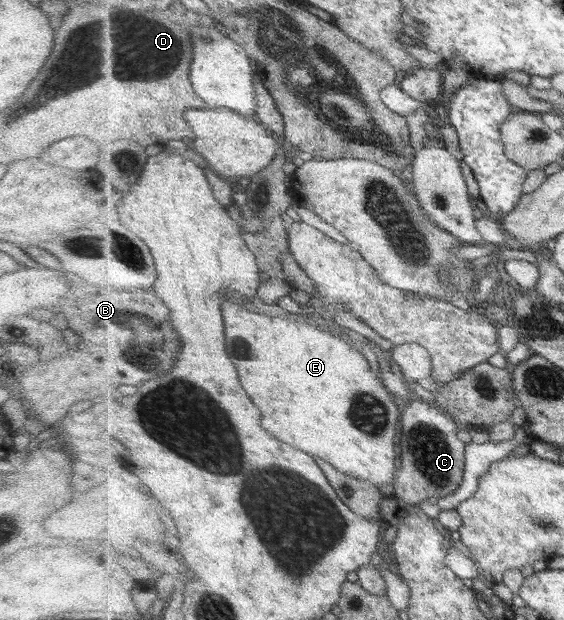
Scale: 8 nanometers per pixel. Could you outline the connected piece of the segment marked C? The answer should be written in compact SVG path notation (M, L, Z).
M414 398L408 408L402 413L402 436L400 438L401 462L395 473L394 497L411 506L419 506L419 503L430 497L440 500L443 497L453 495L462 485L466 472L466 444L459 441L457 433L461 426L454 418L443 412L437 406L422 399Z

